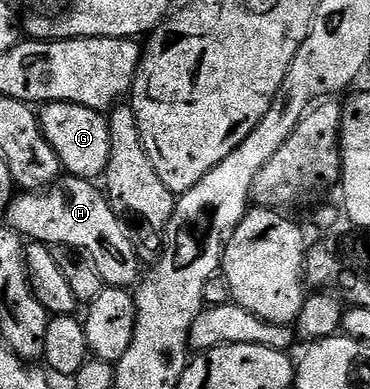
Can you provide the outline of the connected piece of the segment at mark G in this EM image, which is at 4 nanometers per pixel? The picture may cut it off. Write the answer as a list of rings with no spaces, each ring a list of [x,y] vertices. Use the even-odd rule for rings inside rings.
[[[45,103],[39,112],[40,131],[58,153],[61,168],[69,176],[96,181],[107,172],[110,161],[110,129],[107,118],[86,105]]]

